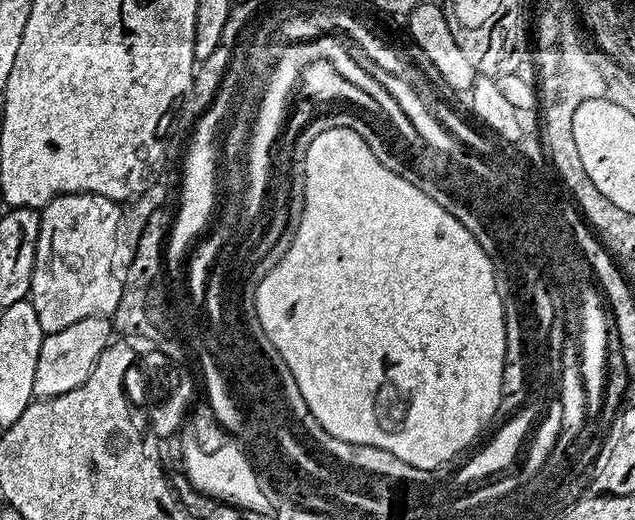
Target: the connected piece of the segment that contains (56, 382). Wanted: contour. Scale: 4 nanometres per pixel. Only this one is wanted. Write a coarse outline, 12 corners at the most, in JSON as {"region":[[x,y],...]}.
{"region":[[106,315],[44,335],[35,396],[69,394],[112,343]]}

